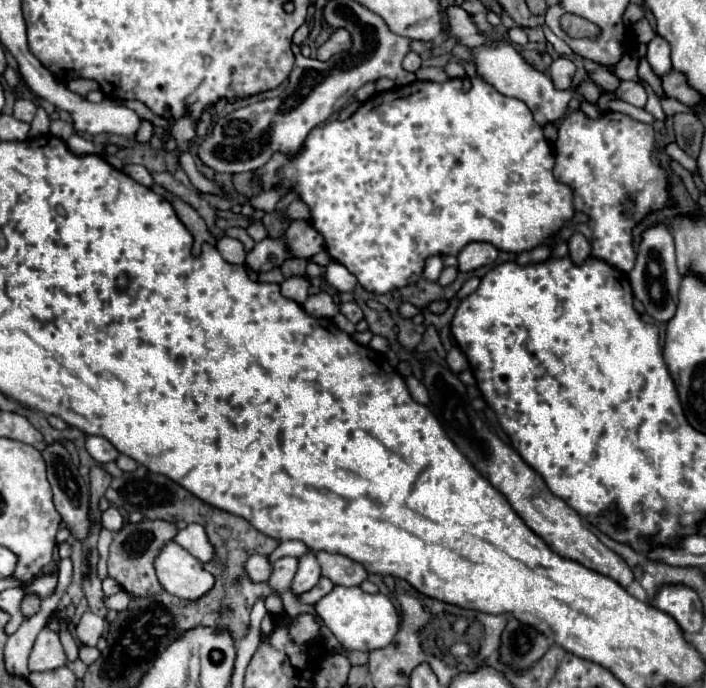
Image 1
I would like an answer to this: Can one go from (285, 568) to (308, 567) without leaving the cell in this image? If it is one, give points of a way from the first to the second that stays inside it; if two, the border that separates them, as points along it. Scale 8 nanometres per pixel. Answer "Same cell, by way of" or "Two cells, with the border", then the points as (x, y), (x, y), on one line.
Two cells, with the border (291, 592), (291, 585), (296, 570), (298, 569), (298, 558)

